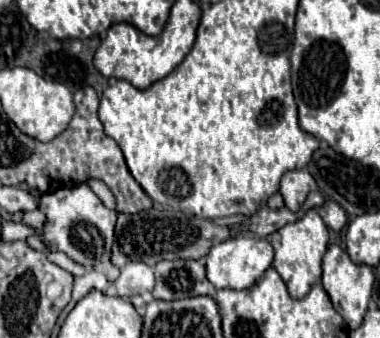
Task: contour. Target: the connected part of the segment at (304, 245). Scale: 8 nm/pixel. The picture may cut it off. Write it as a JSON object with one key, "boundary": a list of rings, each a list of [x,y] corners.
{"boundary":[[[316,209],[306,211],[306,215],[300,221],[284,225],[280,231],[268,235],[266,239],[274,245],[274,251],[276,251],[274,269],[284,279],[284,283],[286,283],[292,297],[304,297],[314,283],[320,283],[322,257],[328,249],[330,235],[328,235],[328,227],[324,225],[324,221],[322,221],[322,217]]]}

